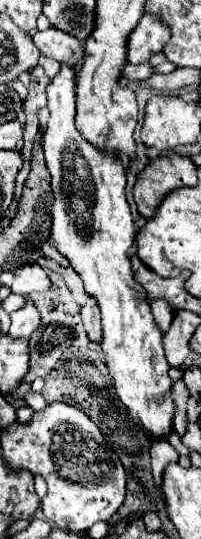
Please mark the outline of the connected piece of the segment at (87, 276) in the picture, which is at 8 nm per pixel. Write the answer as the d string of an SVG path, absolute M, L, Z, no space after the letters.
M63 66L47 86L47 108L51 116L47 122L49 128L43 134L43 150L55 198L51 206L51 238L55 248L81 276L85 292L99 304L103 328L101 348L119 400L155 440L169 438L175 416L175 402L171 398L173 380L169 378L171 366L163 354L161 330L151 314L145 288L135 282L129 262L135 226L125 200L125 168L119 156L97 150L75 130L73 80L75 70Z

